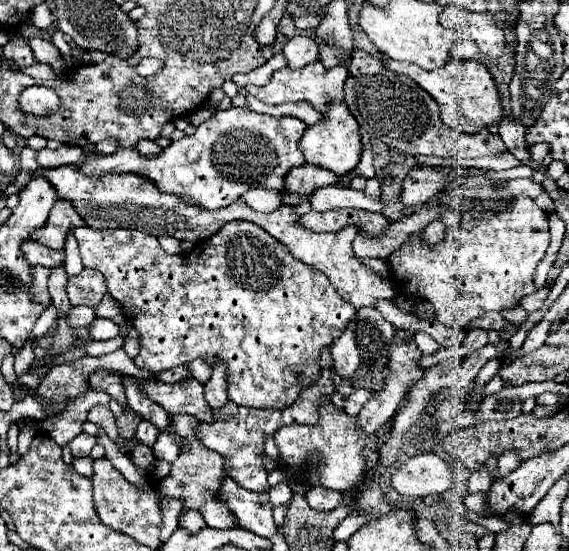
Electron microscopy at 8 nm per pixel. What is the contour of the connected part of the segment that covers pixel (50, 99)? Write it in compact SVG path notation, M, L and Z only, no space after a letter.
M33 85L25 89L19 97L19 103L25 113L35 115L47 115L49 111L55 111L59 107L57 93L43 85Z

